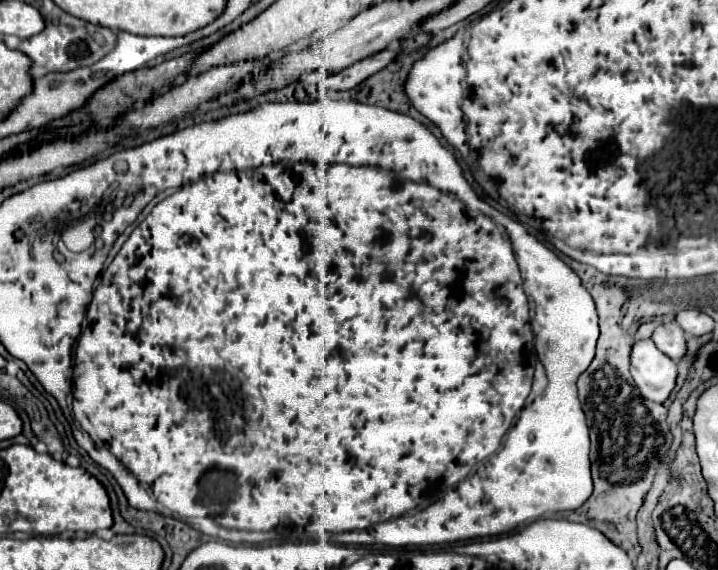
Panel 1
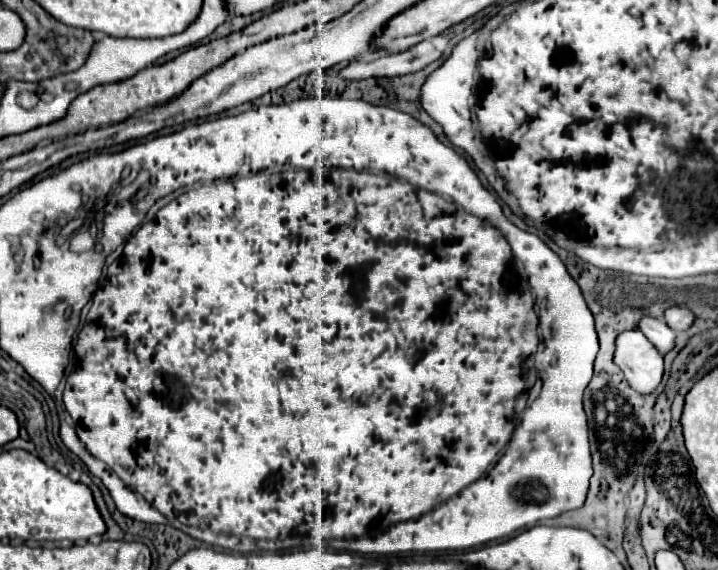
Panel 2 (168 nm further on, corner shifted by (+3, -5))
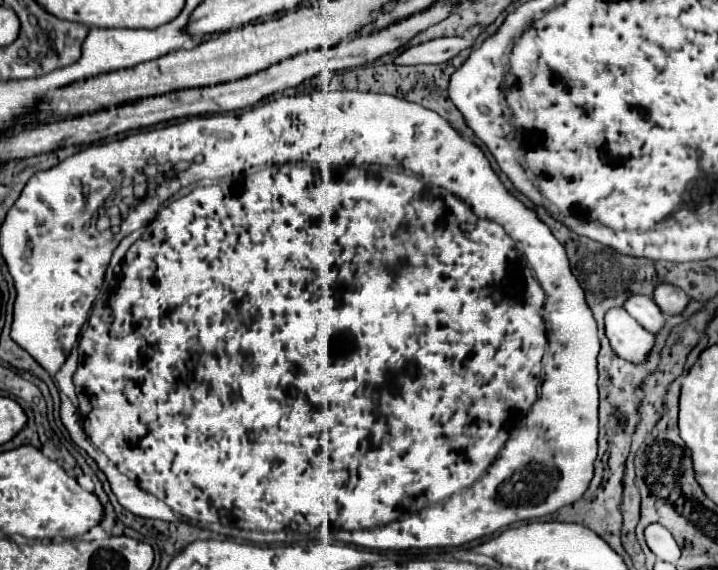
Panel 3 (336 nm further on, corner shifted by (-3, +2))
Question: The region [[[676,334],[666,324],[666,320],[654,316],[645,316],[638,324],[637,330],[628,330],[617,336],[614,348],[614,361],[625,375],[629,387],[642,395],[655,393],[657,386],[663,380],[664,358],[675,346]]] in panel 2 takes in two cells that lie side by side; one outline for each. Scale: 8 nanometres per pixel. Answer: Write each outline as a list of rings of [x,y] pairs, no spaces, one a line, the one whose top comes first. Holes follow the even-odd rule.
[[[645,316],[638,324],[638,330],[645,334],[646,338],[655,346],[657,352],[665,356],[675,346],[676,334],[666,324],[666,320],[654,316]]]
[[[628,330],[617,336],[614,361],[629,387],[642,395],[655,393],[663,380],[664,358],[641,330]]]

